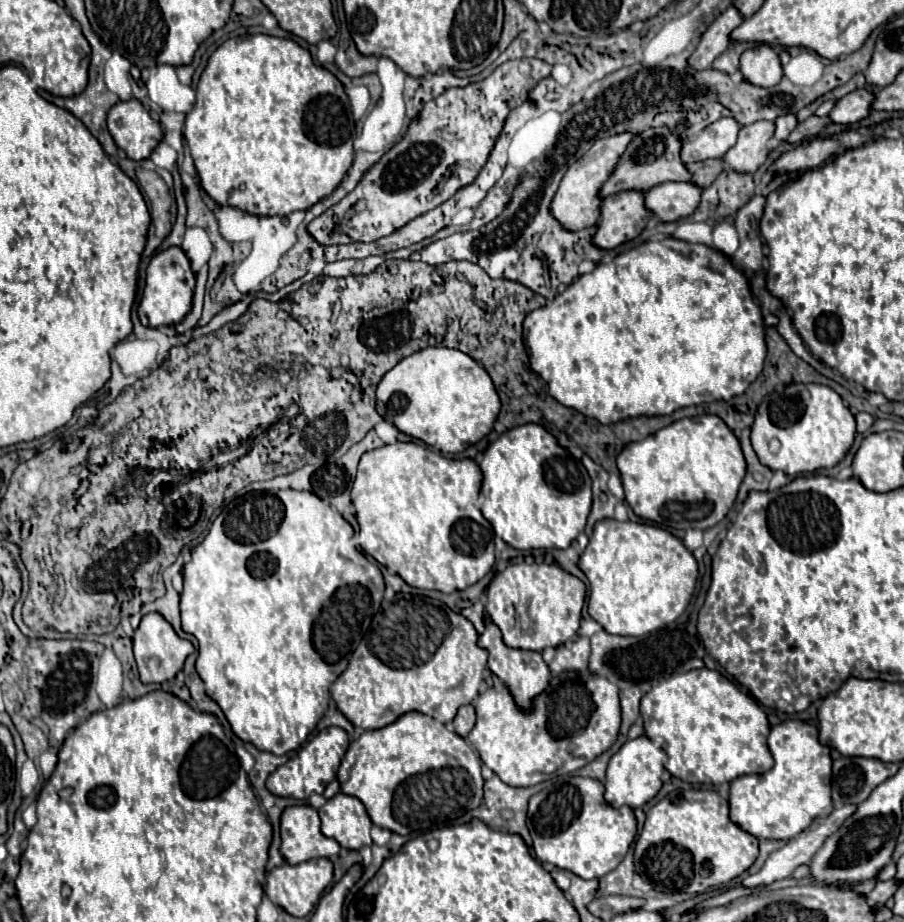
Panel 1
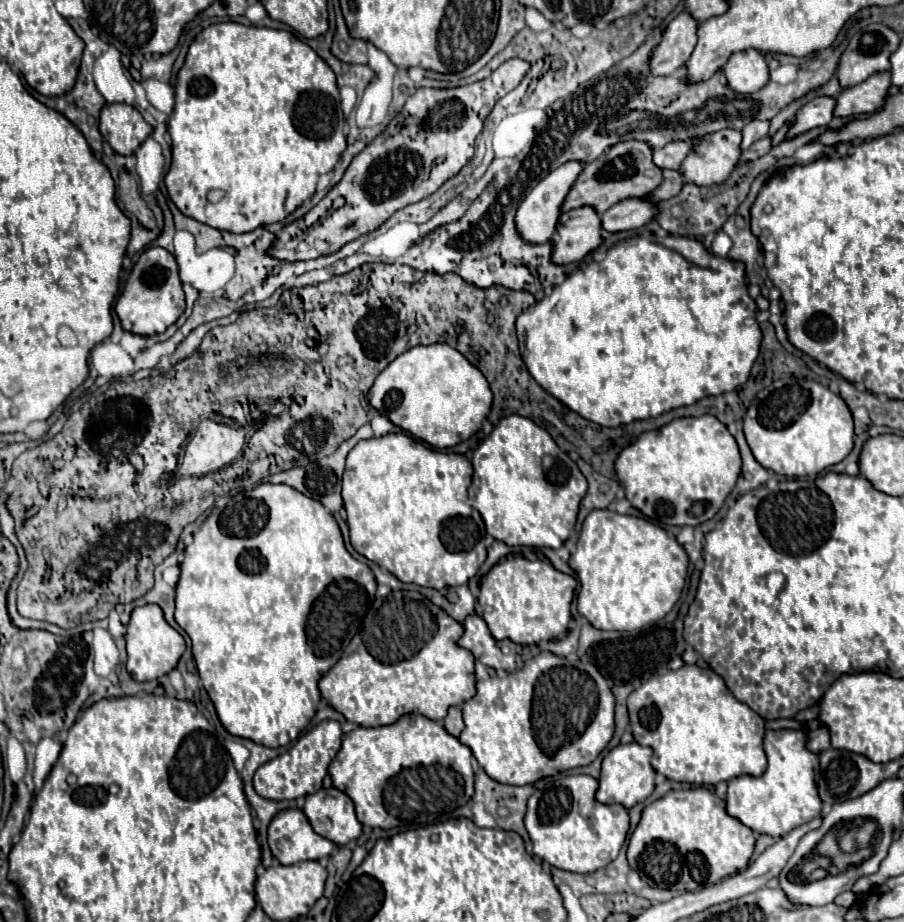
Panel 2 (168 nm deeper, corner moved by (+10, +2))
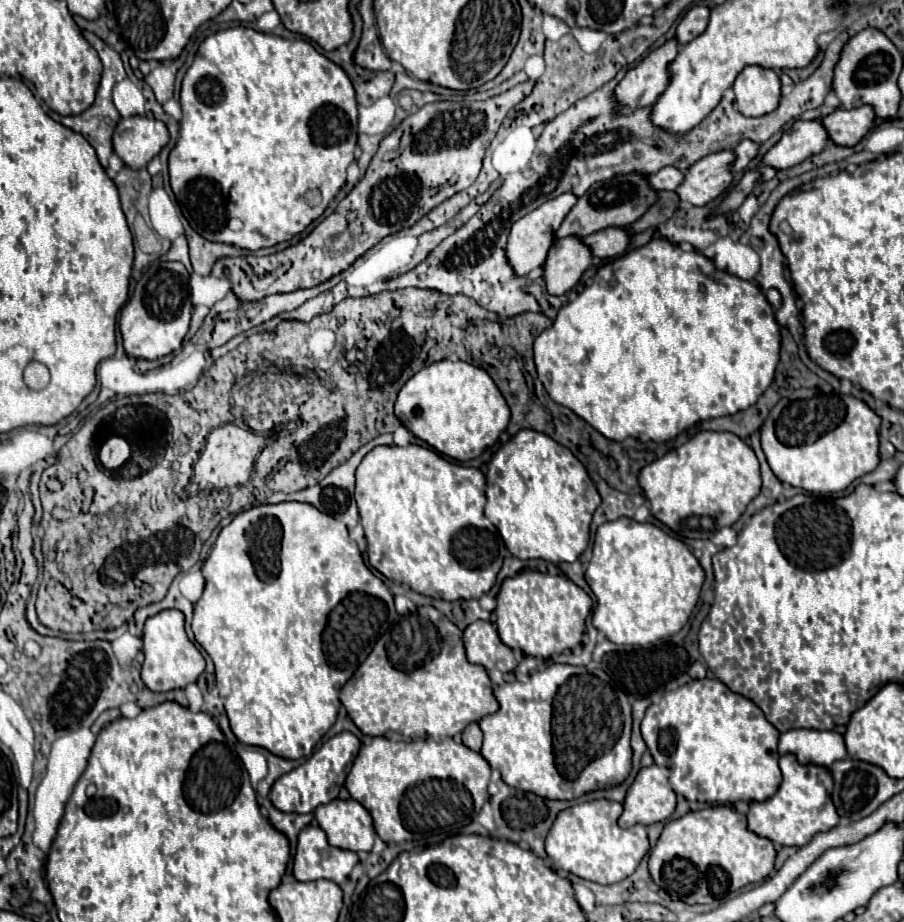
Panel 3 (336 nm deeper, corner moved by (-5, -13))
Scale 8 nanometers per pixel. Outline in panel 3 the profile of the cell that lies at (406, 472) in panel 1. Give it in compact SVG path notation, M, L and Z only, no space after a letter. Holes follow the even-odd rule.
M389 445L369 451L357 467L355 499L365 529L367 559L371 567L387 579L405 583L413 591L433 599L457 601L485 595L493 587L503 565L503 555L499 551L499 537L502 537L484 514L486 475L487 471L449 463L433 449L421 445Z

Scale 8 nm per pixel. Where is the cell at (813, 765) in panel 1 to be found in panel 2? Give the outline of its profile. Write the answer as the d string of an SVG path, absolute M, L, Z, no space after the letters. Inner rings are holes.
M768 730L764 736L768 770L762 776L738 776L728 782L726 810L758 834L784 836L800 824L820 816L822 800L814 782L818 756L806 750L806 736L800 730Z

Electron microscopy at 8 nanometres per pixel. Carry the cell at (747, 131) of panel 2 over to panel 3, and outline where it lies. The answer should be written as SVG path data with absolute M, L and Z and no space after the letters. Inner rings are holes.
M745 139L743 143L739 143L739 147L735 149L735 153L737 153L737 161L735 161L733 167L731 167L733 173L743 171L743 169L749 165L749 161L757 157L757 153L759 153L759 143L755 143L755 141L751 141L751 139Z

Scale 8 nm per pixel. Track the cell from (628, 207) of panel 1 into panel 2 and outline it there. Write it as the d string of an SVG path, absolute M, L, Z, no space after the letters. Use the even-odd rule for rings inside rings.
M576 208L560 214L556 224L556 234L552 238L552 262L562 266L582 260L588 252L602 242L600 214L592 208Z

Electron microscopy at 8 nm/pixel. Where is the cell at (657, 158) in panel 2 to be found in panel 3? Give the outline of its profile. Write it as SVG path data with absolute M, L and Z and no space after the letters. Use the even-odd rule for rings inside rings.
M663 167L661 171L653 173L649 179L651 179L651 185L653 185L657 191L665 191L665 189L673 191L673 189L677 189L677 187L683 183L685 175L683 175L683 171L679 171L677 167Z

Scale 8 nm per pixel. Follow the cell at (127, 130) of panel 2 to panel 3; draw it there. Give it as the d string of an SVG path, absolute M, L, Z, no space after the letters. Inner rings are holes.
M141 115L121 119L113 133L113 149L131 169L147 167L147 163L161 153L169 143L169 131L163 121Z

